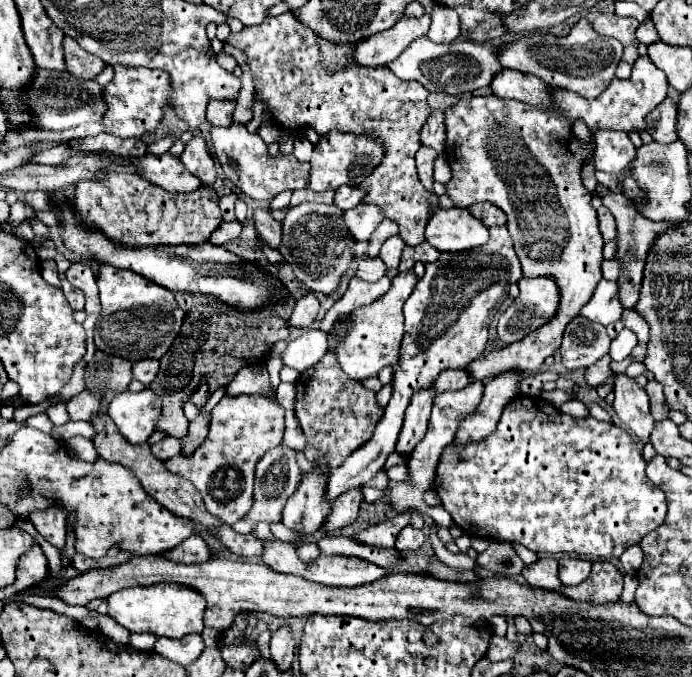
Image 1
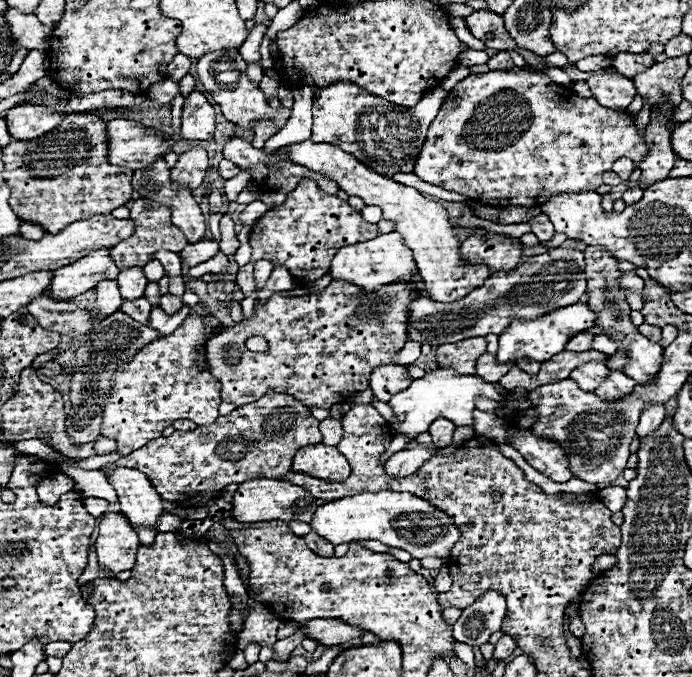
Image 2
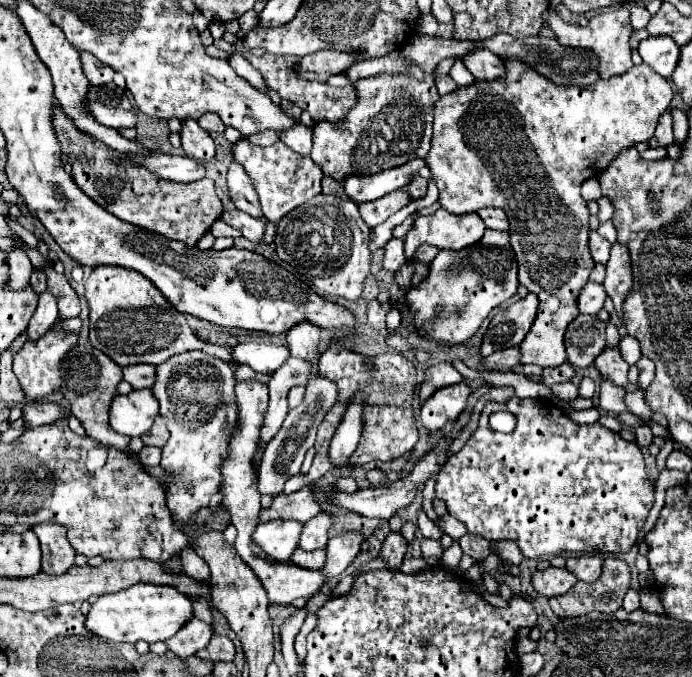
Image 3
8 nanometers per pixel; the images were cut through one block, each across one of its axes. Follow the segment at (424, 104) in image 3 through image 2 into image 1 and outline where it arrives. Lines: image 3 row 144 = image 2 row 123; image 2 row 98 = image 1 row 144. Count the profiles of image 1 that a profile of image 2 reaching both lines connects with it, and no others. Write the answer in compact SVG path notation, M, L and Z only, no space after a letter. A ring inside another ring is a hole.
M432 110L426 126L420 130L420 144L444 152L444 112ZM328 132L320 138L320 142L314 146L312 154L312 172L310 172L310 190L324 192L324 190L336 190L342 184L356 186L366 176L372 174L376 164L384 158L384 144L376 140L376 136L356 136L354 132Z

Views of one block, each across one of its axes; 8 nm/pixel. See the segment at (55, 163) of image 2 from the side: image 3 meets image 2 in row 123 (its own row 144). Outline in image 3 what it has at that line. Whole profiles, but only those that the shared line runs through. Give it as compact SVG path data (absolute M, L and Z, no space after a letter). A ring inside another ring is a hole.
M54 106L54 124L62 142L62 150L68 154L68 160L72 162L74 182L80 186L84 194L88 194L98 206L102 206L116 218L146 228L150 232L162 234L170 240L184 242L186 246L196 246L196 242L210 230L210 226L222 214L222 202L216 196L212 180L202 178L188 184L176 184L176 182L160 180L158 176L144 172L144 168L132 168L132 166L102 168L102 164L118 164L118 154L112 152L108 146L100 144L96 138L80 132L62 112L62 108L56 106Z

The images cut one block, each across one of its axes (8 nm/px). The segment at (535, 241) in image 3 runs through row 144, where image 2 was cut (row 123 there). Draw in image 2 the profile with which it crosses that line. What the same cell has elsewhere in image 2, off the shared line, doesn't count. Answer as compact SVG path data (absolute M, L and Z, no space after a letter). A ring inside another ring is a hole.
M514 68L468 74L448 92L436 120L428 128L414 172L430 184L438 184L472 200L476 198L482 204L540 206L560 192L596 190L602 184L602 174L610 170L618 158L626 156L634 162L642 162L646 154L648 146L644 138L638 136L632 114L612 112L594 98L580 98L572 88L556 84L542 72Z

